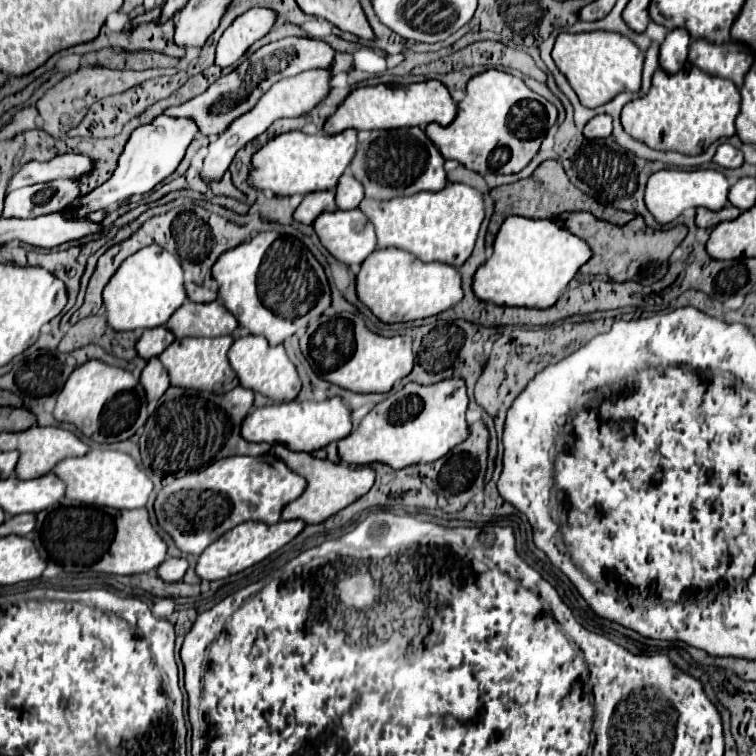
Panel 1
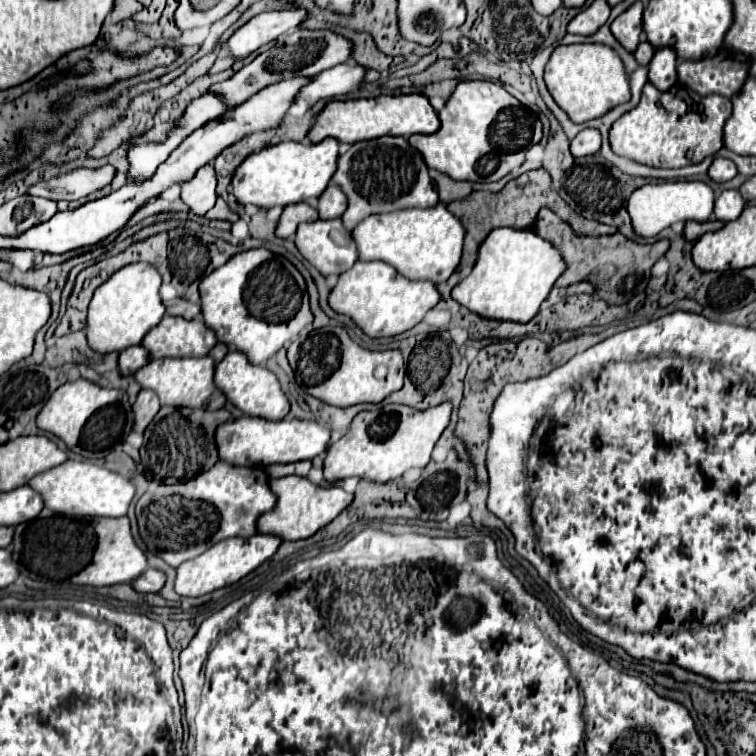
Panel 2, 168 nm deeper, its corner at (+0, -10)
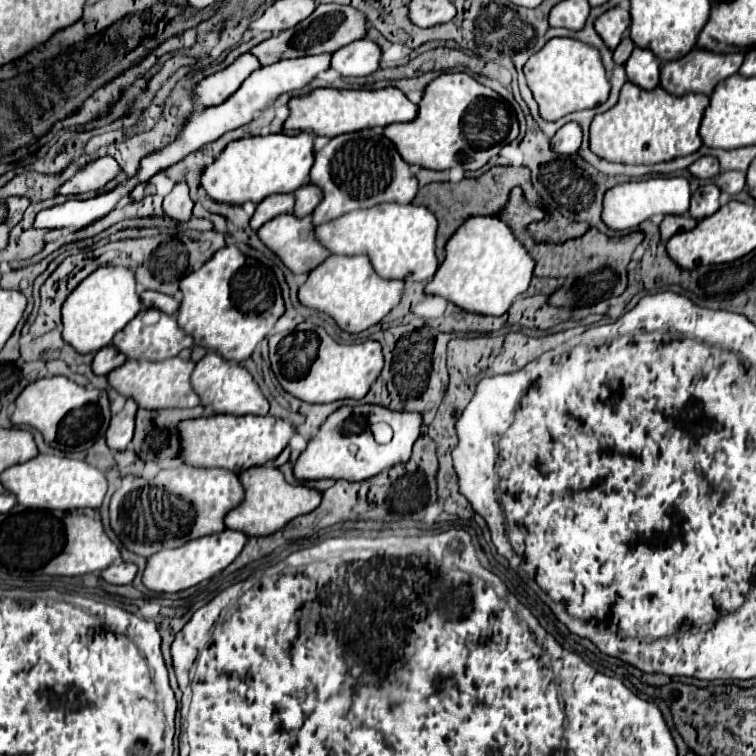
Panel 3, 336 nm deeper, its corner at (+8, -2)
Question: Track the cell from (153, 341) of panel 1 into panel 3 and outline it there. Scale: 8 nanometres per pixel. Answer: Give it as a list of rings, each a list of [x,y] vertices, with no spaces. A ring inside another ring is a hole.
[[[106,346],[106,348],[102,348],[102,350],[98,350],[96,354],[94,354],[94,360],[92,360],[92,372],[94,374],[108,374],[108,372],[112,372],[114,368],[118,368],[118,366],[122,366],[126,362],[126,356],[124,354],[120,354],[116,348],[112,348],[112,346]]]

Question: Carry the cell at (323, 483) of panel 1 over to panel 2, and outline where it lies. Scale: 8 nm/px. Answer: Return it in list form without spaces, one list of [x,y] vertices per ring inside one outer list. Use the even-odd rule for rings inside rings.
[[[284,476],[278,480],[270,480],[270,488],[278,496],[278,504],[272,512],[258,518],[258,532],[274,534],[284,540],[310,538],[320,528],[330,524],[354,500],[354,494],[348,494],[340,486],[318,486],[304,476]]]

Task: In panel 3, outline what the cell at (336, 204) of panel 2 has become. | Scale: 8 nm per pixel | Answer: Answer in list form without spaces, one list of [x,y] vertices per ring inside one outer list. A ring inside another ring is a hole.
[[[306,184],[294,192],[294,198],[296,198],[294,216],[304,218],[304,216],[310,216],[312,210],[318,206],[318,202],[322,200],[322,192],[314,184]]]

